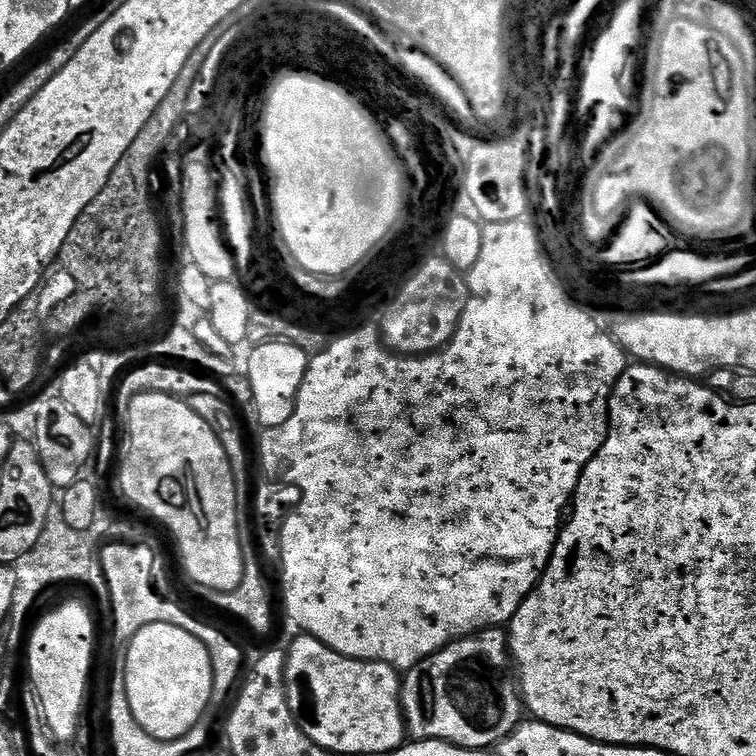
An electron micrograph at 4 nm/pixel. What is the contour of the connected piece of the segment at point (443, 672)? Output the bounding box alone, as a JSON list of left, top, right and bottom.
[400,627,522,750]

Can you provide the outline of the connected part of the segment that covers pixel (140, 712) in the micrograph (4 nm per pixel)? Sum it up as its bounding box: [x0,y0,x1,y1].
[125,620,212,741]

